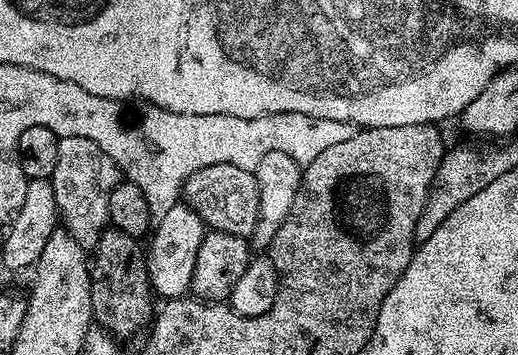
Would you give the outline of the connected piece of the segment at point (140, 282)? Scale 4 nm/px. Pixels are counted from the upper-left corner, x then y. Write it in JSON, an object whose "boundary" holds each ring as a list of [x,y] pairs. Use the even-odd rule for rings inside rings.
{"boundary":[[[109,227],[96,240],[96,257],[94,253],[90,261],[92,316],[99,328],[116,339],[134,336],[144,324],[144,328],[149,324],[154,313],[154,297],[148,283],[146,249],[140,244],[137,238],[126,235],[126,231]]]}

